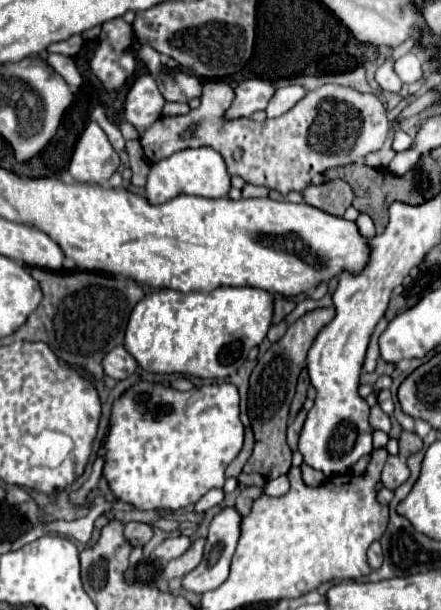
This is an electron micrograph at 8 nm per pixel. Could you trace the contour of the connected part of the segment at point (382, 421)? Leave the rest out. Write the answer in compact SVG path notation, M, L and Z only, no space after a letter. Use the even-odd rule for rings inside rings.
M375 404L371 408L371 428L379 428L379 430L385 430L385 432L389 432L389 428L391 428L389 416L379 408L379 404Z

